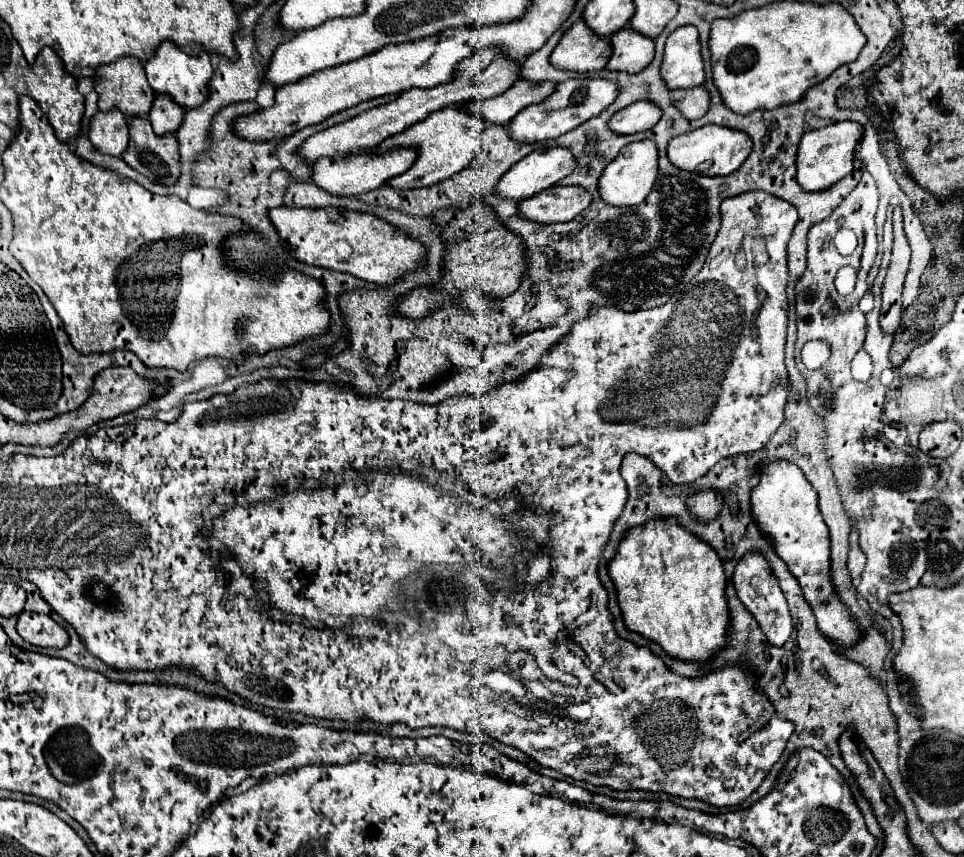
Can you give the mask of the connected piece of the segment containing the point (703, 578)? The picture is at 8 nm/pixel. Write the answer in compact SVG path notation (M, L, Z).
M652 520L646 526L628 530L608 566L608 572L616 584L618 604L626 626L658 642L670 656L706 662L718 648L726 644L728 606L724 596L726 576L722 562L710 546L702 544L702 540L680 528L674 520Z

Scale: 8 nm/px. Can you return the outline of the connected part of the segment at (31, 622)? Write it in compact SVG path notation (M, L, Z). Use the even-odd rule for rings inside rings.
M22 612L18 618L18 634L34 646L44 646L44 648L66 646L66 632L46 614Z

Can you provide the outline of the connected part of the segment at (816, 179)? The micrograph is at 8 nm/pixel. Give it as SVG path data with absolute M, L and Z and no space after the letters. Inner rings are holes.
M834 122L822 130L810 130L802 136L798 158L796 158L796 180L806 192L822 192L832 188L838 180L852 172L854 146L862 136L862 124L856 122Z

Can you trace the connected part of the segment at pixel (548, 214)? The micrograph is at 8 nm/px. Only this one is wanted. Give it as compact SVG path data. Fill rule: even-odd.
M552 186L518 204L518 216L538 224L556 224L580 214L592 196L580 186Z

